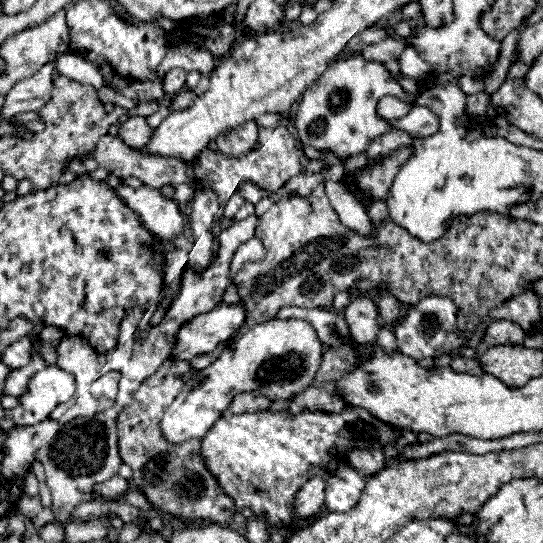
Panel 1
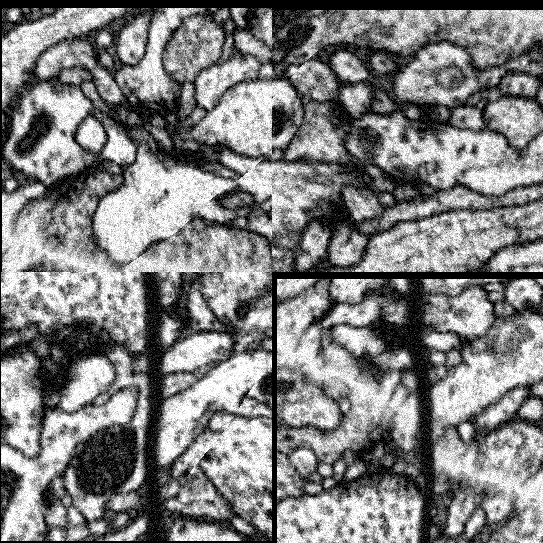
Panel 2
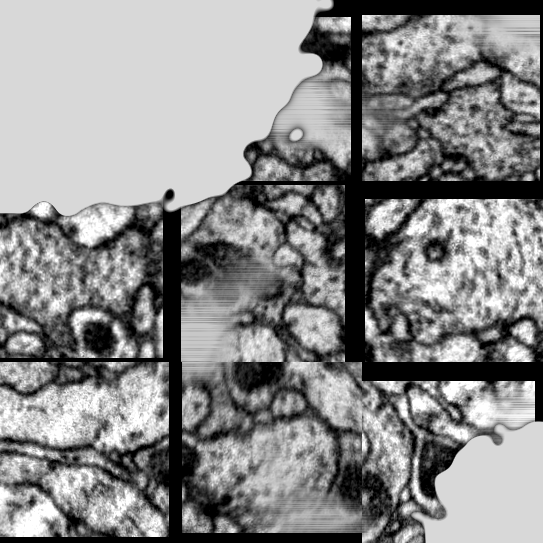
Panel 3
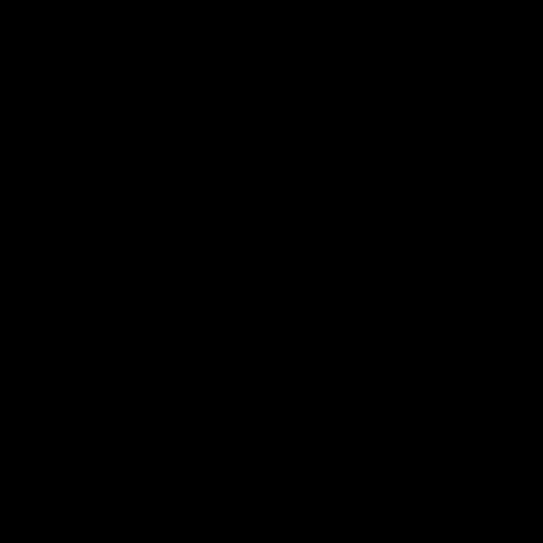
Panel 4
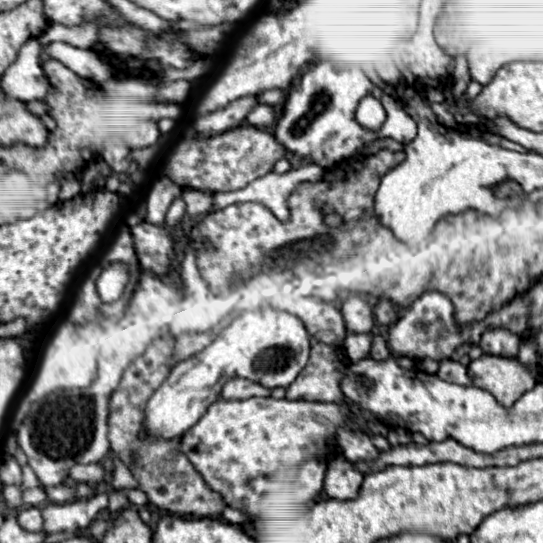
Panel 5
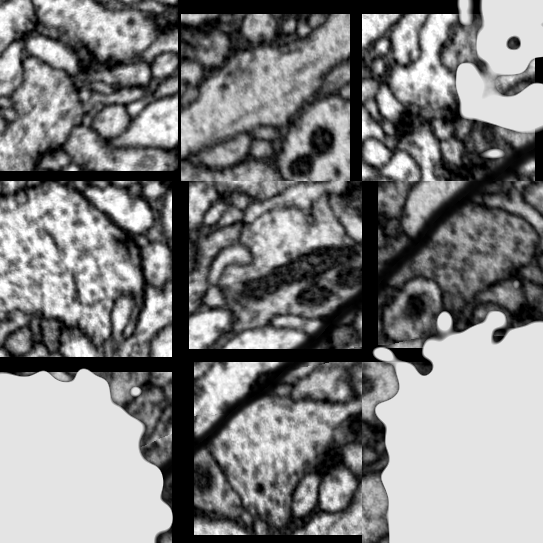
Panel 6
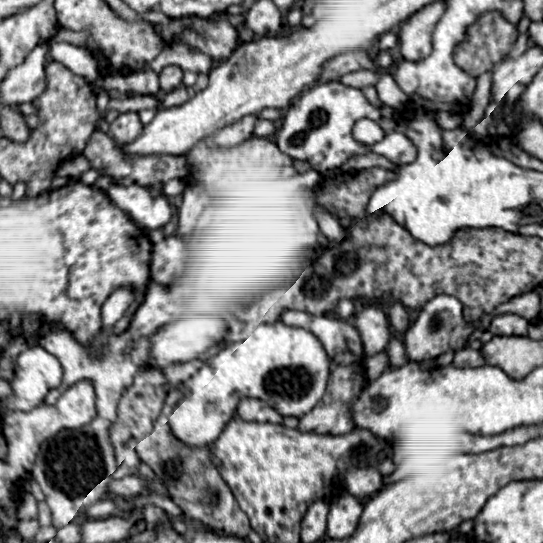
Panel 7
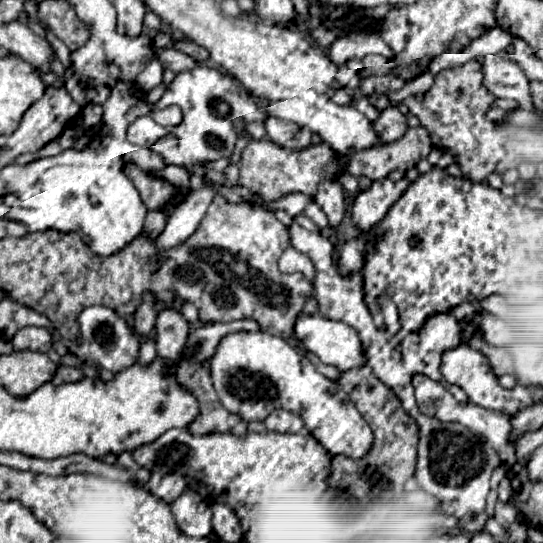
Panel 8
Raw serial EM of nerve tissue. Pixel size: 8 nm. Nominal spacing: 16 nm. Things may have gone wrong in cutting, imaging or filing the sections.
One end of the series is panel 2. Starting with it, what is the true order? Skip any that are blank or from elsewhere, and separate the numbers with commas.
2, 5, 7, 6, 1, 8, 3

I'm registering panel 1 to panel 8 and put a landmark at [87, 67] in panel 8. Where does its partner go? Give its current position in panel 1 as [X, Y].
[484, 56]

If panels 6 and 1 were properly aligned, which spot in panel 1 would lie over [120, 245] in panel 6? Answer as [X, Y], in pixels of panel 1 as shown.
[144, 249]

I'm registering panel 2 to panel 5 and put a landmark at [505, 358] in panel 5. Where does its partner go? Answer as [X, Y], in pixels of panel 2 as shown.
[524, 98]

